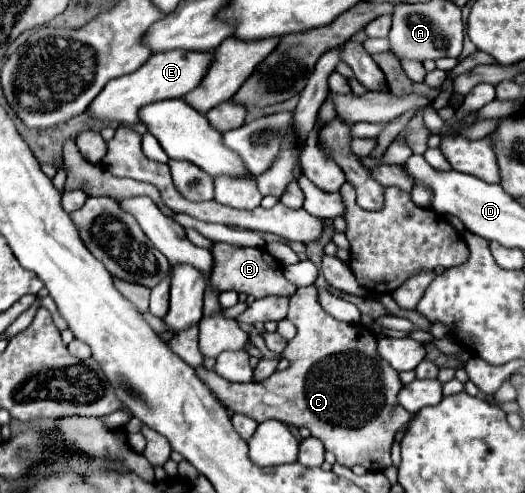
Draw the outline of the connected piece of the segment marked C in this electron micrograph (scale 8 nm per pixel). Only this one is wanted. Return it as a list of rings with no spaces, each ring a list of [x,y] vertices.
[[[305,286],[297,288],[293,296],[289,296],[289,314],[287,318],[297,326],[297,336],[287,344],[283,358],[289,360],[289,368],[283,372],[275,372],[271,378],[263,382],[249,384],[231,384],[217,376],[213,370],[203,366],[195,368],[195,374],[209,386],[209,390],[223,402],[227,410],[241,412],[257,422],[279,420],[285,424],[293,424],[297,428],[307,426],[311,436],[319,438],[325,444],[327,452],[333,452],[337,462],[351,468],[361,464],[369,472],[383,472],[391,466],[391,444],[395,440],[397,430],[411,418],[405,408],[397,404],[397,392],[403,388],[397,372],[377,356],[377,336],[363,324],[349,324],[329,316],[317,302],[317,288]]]

